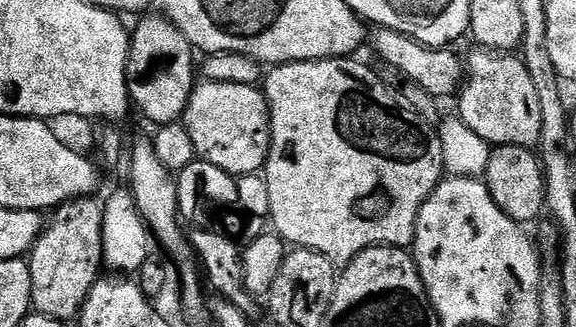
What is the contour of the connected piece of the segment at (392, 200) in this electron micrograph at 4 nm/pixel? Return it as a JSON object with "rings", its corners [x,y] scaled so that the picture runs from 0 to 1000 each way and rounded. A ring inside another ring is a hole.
{"rings":[[[602,174],[599,180],[543,180],[542,187],[528,187],[526,193],[491,193],[477,202],[476,217],[460,232],[458,242],[458,275],[462,284],[462,306],[469,324],[469,477],[462,483],[462,505],[458,514],[458,544],[465,566],[465,615],[469,618],[469,664],[467,679],[476,682],[474,703],[483,716],[484,725],[498,746],[510,752],[512,758],[531,755],[538,768],[549,768],[563,786],[569,786],[573,798],[580,804],[583,817],[595,817],[606,807],[616,792],[628,768],[635,768],[642,755],[655,749],[668,749],[672,755],[701,755],[710,758],[719,740],[719,716],[722,713],[722,676],[726,673],[726,654],[729,639],[736,627],[736,615],[743,615],[743,602],[755,584],[760,563],[767,557],[771,544],[771,520],[767,498],[767,462],[766,431],[760,416],[759,398],[750,385],[745,388],[722,343],[712,327],[703,327],[674,269],[663,257],[663,242],[648,217],[642,205],[634,205],[628,193],[620,193],[620,177]]]}

